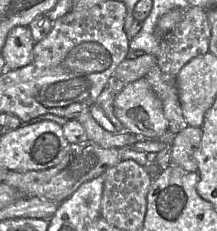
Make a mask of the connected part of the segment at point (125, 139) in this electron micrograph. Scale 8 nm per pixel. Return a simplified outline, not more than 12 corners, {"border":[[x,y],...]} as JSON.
{"border":[[82,111],[77,119],[88,140],[103,148],[131,147],[133,132],[109,132]]}

